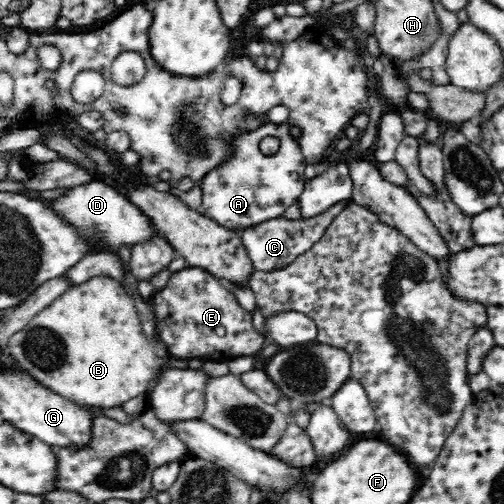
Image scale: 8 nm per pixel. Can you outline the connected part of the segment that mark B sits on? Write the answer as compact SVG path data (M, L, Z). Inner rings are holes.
M110 276L72 285L10 337L8 353L21 368L84 407L118 407L140 396L148 388L158 360L154 346L144 336L134 299Z

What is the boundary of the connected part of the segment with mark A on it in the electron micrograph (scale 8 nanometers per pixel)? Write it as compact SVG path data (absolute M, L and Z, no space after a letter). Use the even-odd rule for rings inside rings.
M268 122L256 130L242 131L232 139L232 154L199 183L203 216L222 227L242 232L282 217L296 203L307 181L304 175L307 164L298 140L290 135L290 127L288 122ZM266 136L276 136L280 140L278 150L270 155L263 154L258 146Z

